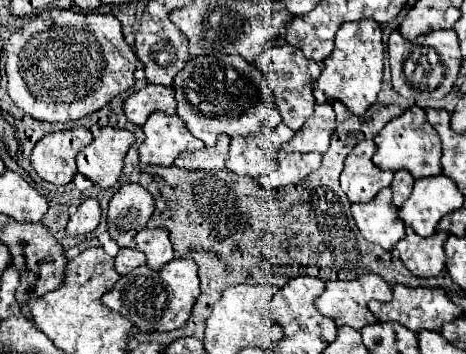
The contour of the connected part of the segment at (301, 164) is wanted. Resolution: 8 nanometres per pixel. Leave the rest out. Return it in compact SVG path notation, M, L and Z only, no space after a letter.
M280 149L278 151L278 163L280 163L278 171L258 179L262 183L262 187L278 189L278 187L300 183L304 177L308 177L312 171L316 171L320 167L322 155L320 153L298 155L298 153L286 153Z

